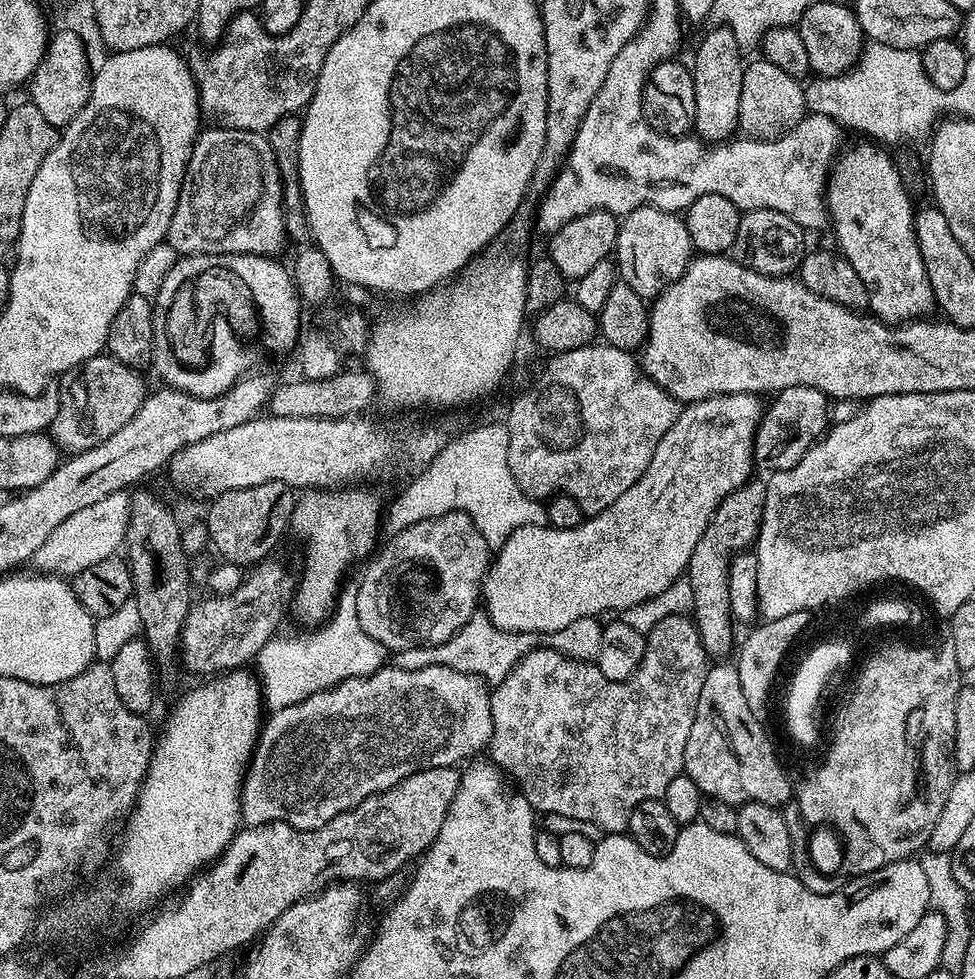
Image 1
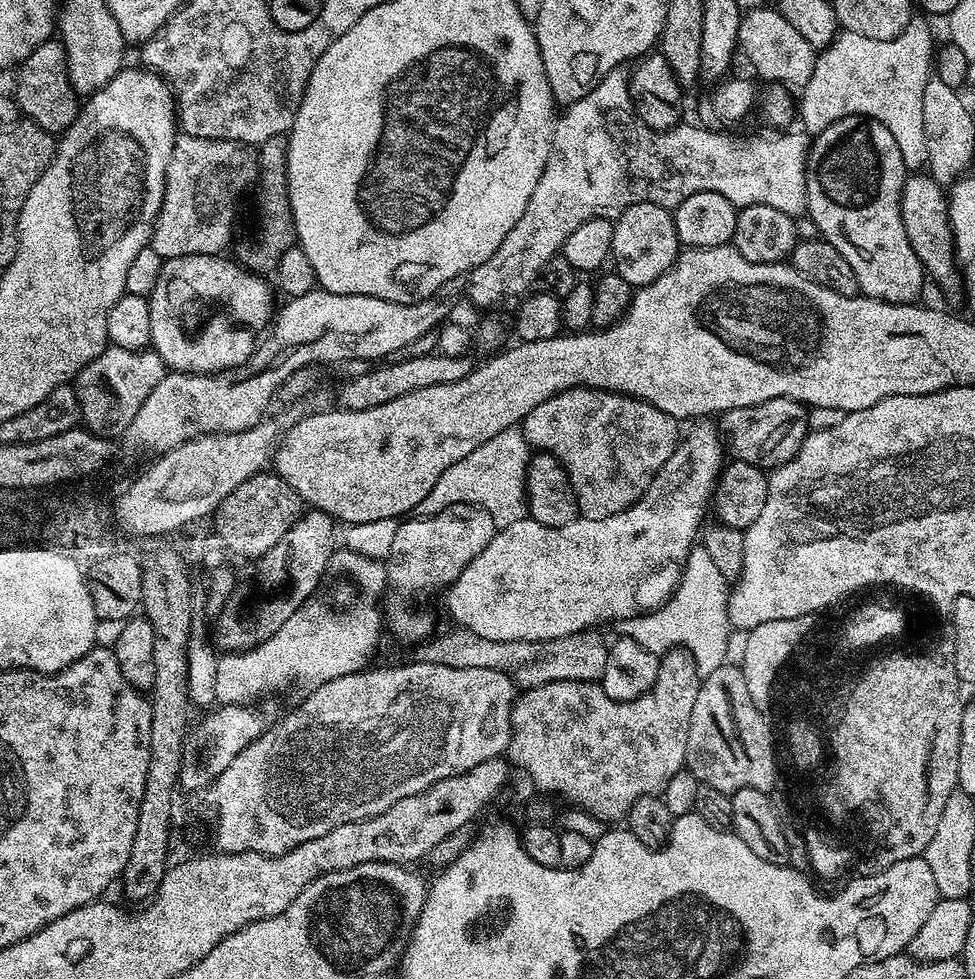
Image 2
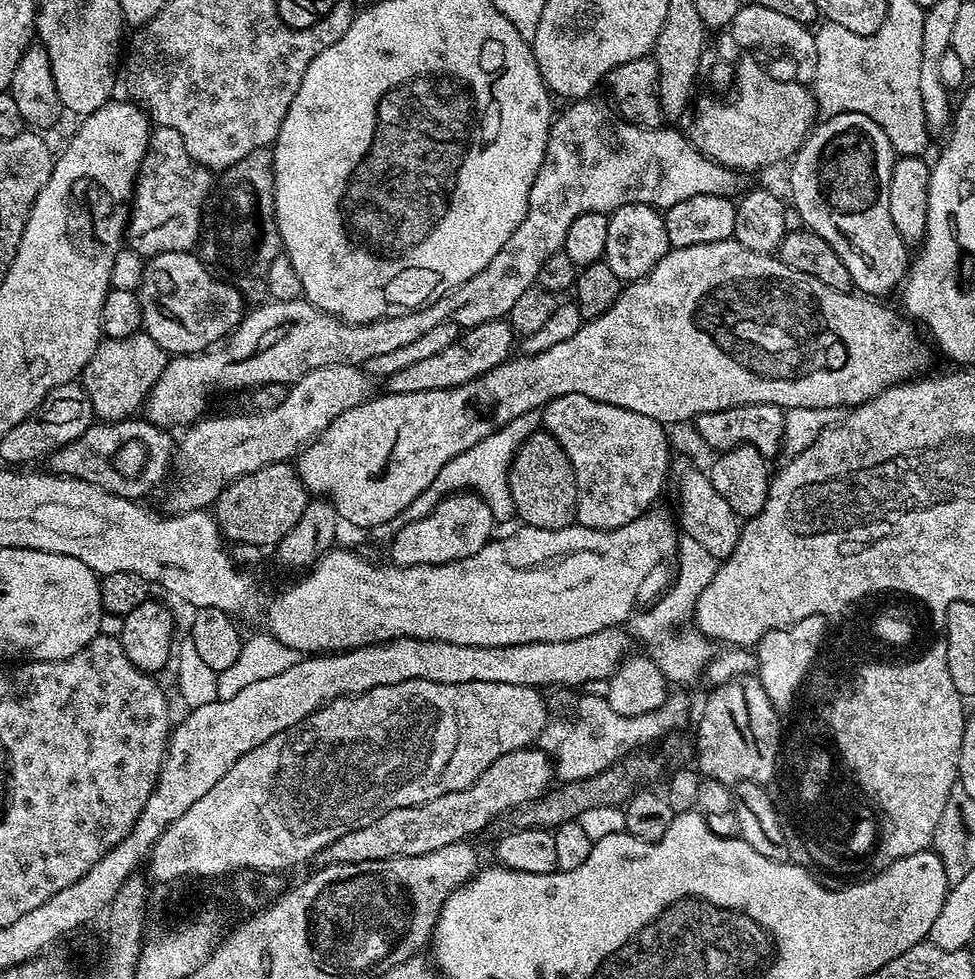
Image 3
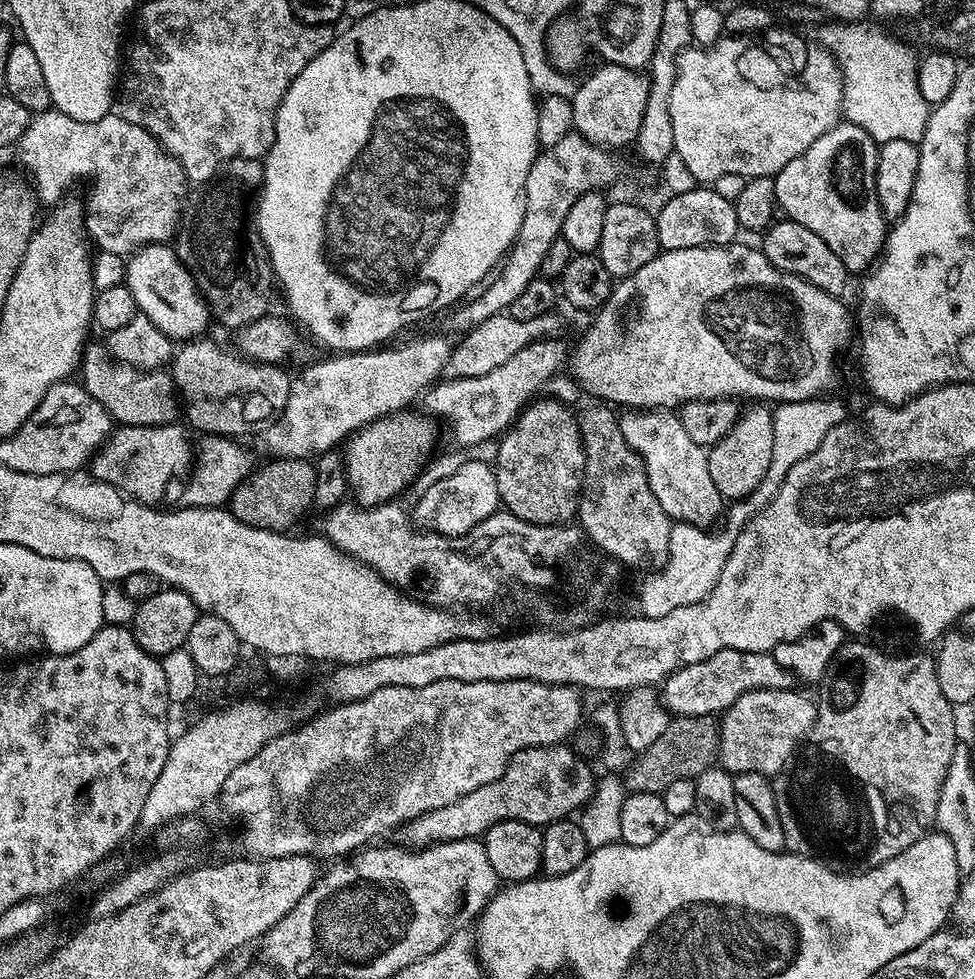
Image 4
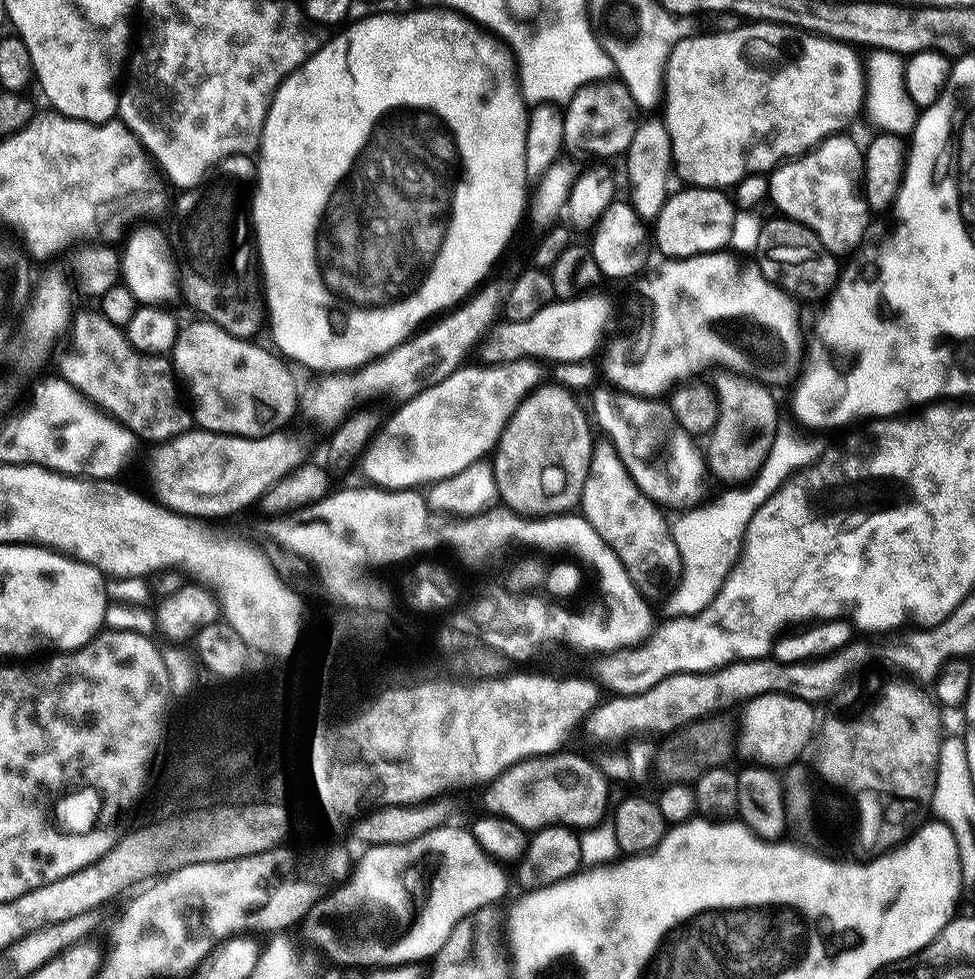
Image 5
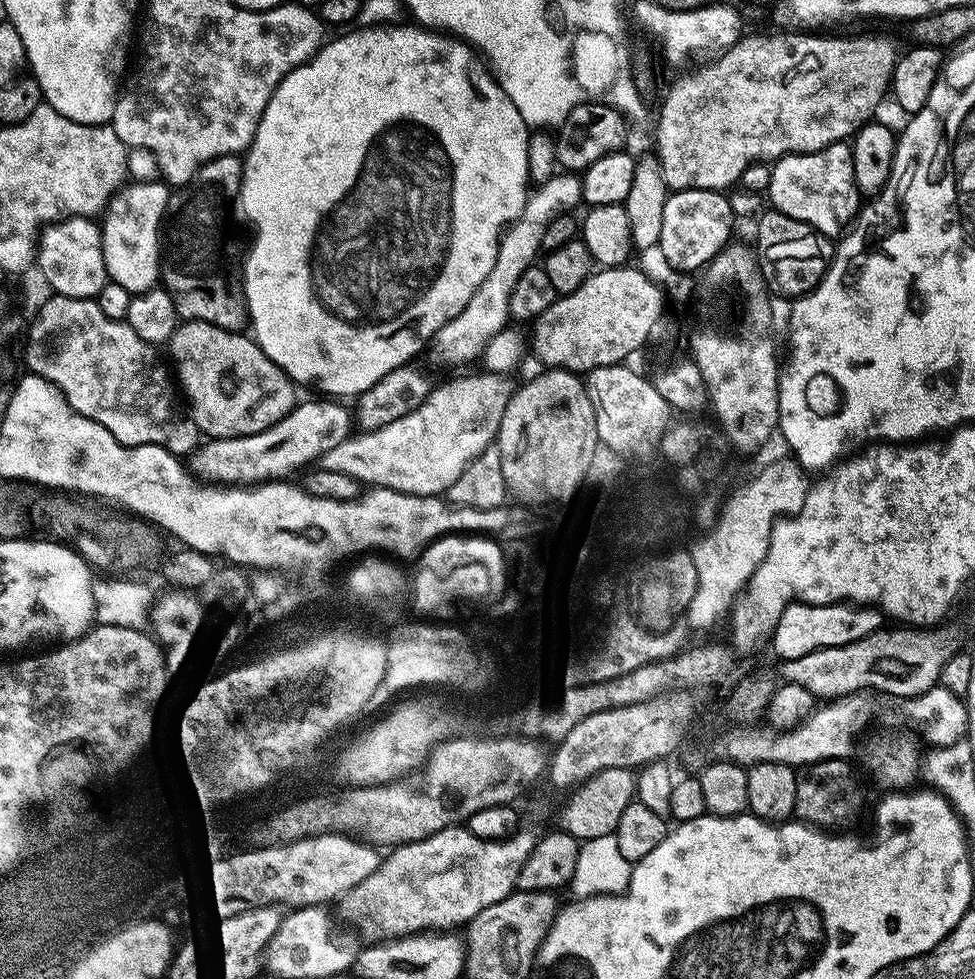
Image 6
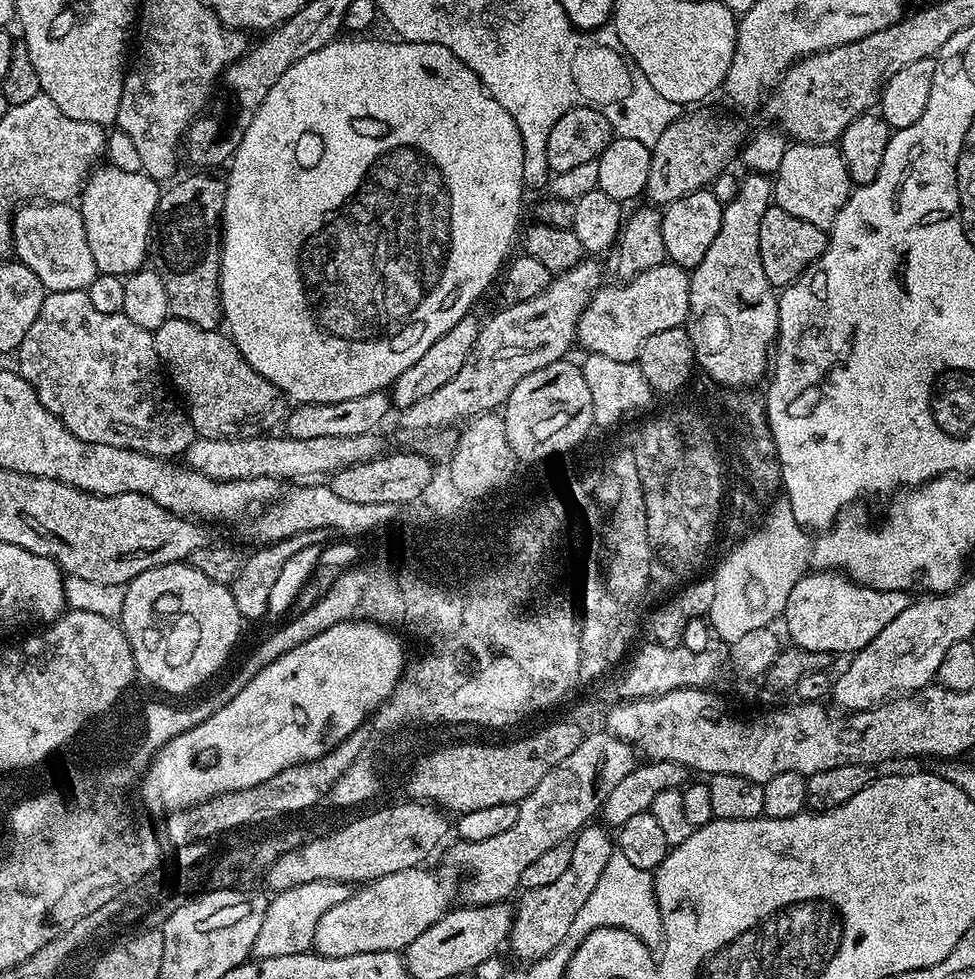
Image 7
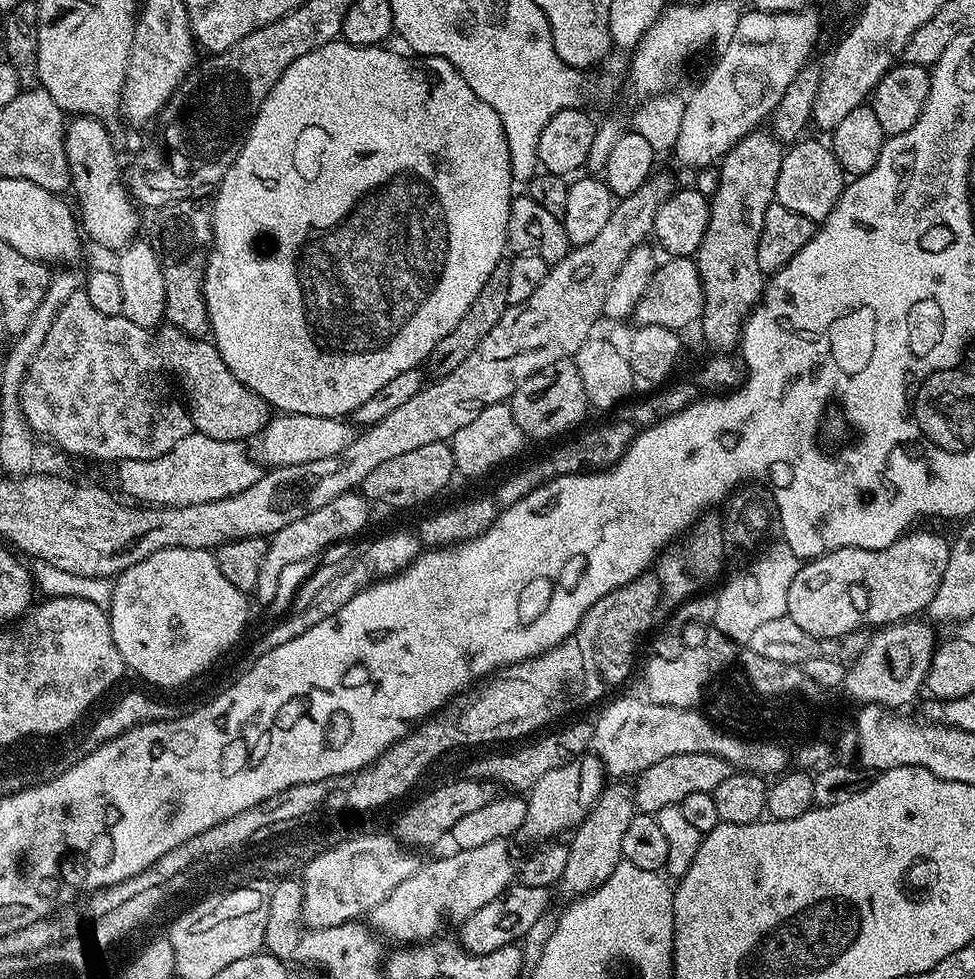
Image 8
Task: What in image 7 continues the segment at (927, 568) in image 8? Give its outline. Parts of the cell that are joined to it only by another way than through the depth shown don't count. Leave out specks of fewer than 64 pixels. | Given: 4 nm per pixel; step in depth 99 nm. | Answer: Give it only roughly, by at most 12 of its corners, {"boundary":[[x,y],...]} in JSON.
{"boundary":[[812,570],[782,623],[804,651],[855,654],[910,603]]}

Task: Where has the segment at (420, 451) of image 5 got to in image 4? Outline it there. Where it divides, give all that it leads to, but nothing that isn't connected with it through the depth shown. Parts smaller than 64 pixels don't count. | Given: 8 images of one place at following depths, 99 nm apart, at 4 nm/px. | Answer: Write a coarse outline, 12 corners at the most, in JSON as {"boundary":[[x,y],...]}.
{"boundary":[[535,340],[490,374],[444,380],[423,407],[458,443],[499,437],[565,367]]}

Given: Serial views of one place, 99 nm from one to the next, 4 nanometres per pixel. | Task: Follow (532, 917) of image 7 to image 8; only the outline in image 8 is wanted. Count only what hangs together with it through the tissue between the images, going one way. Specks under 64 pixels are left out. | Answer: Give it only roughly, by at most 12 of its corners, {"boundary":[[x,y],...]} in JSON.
{"boundary":[[612,782],[567,841],[559,891],[579,898],[622,863],[638,815],[634,788]]}

